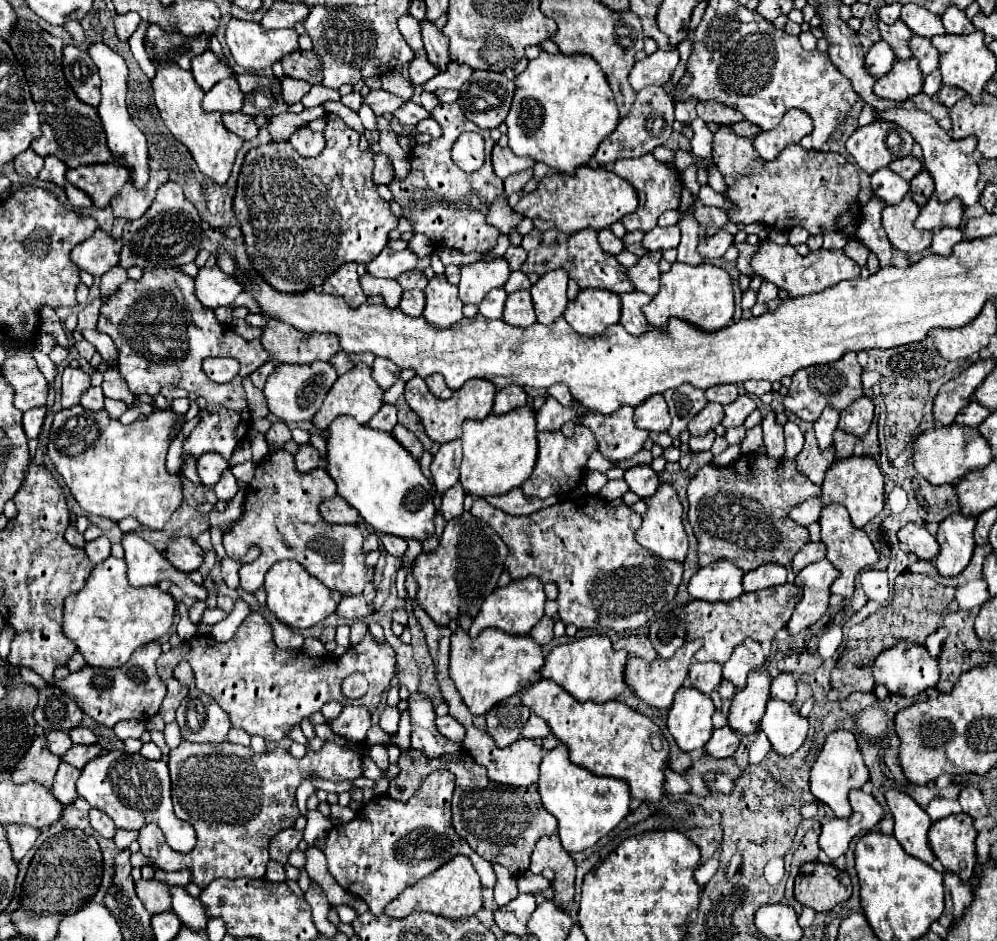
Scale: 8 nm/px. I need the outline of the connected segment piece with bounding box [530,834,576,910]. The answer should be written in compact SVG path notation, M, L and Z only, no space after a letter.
M544 836L538 840L534 852L532 852L532 874L542 874L544 868L550 868L554 872L552 888L554 888L554 904L564 910L572 898L574 898L574 878L576 878L576 866L568 852L558 842L558 836Z

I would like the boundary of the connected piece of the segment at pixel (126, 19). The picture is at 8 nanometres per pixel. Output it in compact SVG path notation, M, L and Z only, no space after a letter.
M128 12L124 16L116 16L114 20L116 24L116 34L120 40L128 40L140 26L140 16L136 16L134 12Z

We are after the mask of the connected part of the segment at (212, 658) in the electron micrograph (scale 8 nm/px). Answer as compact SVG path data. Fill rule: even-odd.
M254 612L246 616L228 642L218 642L210 634L196 634L156 660L158 674L168 686L168 694L160 706L160 716L166 724L174 722L176 708L188 692L188 686L174 678L174 668L182 660L186 660L194 672L196 688L210 694L230 716L232 728L240 728L250 736L258 734L268 742L282 740L294 724L300 724L302 718L318 712L322 702L336 700L344 706L366 706L374 712L396 672L394 648L388 642L376 642L370 632L340 658L312 658L304 650L280 650L274 644L270 624ZM354 672L362 672L370 682L368 694L358 700L346 698L340 690L342 680Z

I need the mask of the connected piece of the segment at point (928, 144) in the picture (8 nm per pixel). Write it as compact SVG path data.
M888 108L888 110L876 110L874 112L876 120L884 120L884 122L894 122L900 124L900 128L904 128L914 142L920 144L920 148L924 150L924 164L926 170L930 172L930 176L934 178L936 184L936 198L940 202L950 202L954 198L958 198L964 208L970 208L974 204L978 204L980 200L980 190L976 186L978 182L978 166L972 158L974 150L976 150L976 138L968 136L964 140L952 140L938 124L936 120L932 120L932 116L912 108L912 110L904 110L904 108Z

